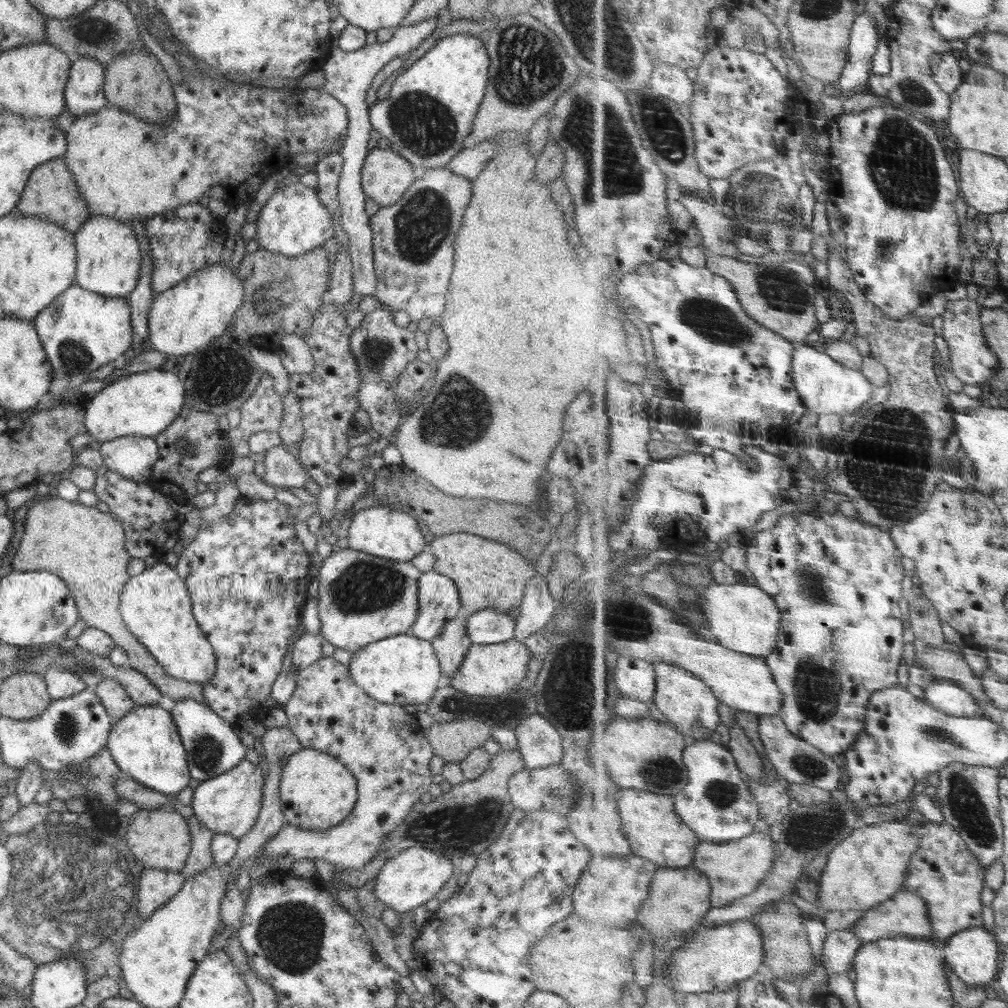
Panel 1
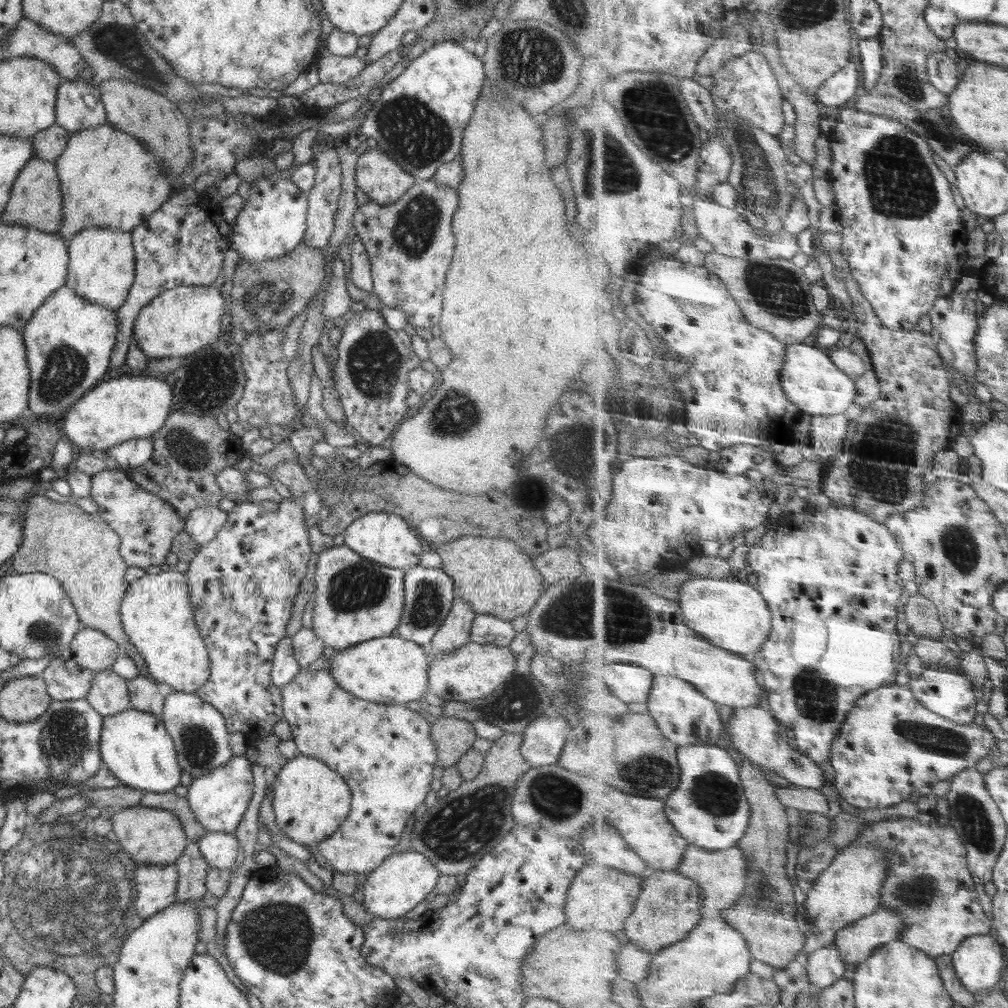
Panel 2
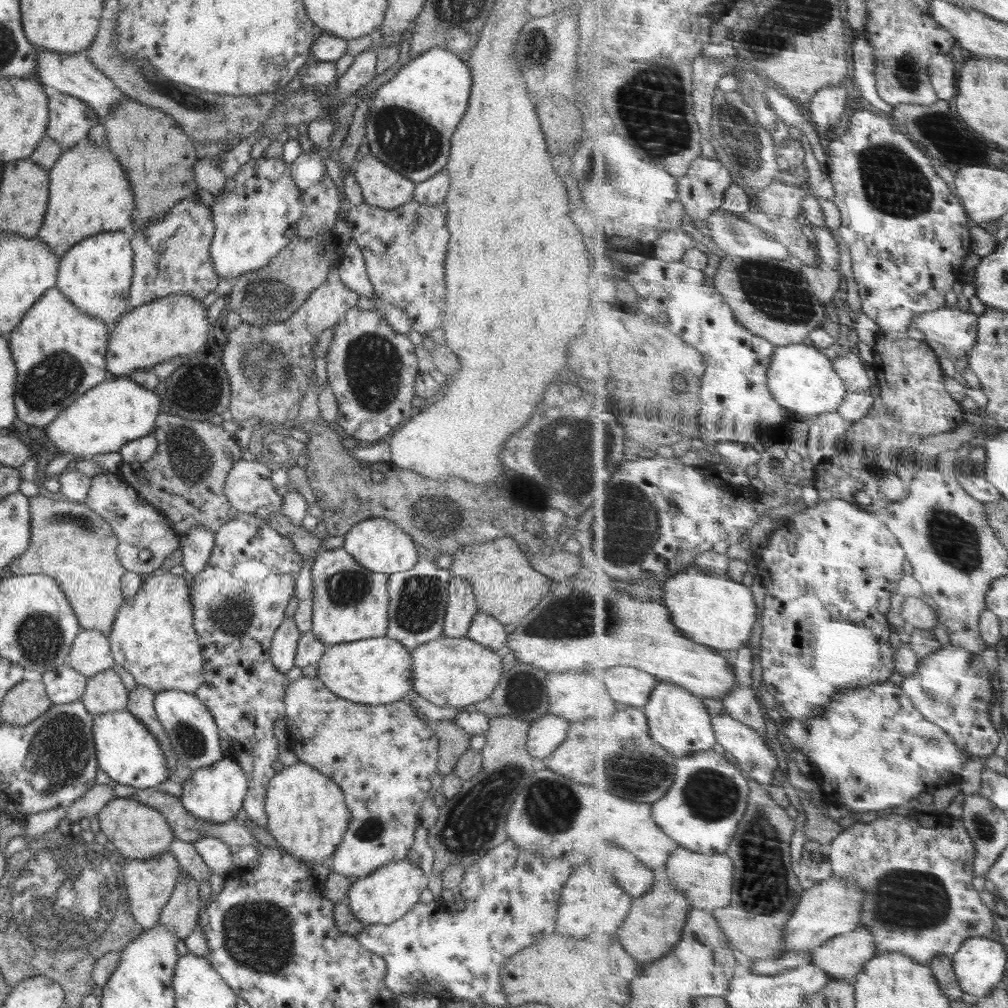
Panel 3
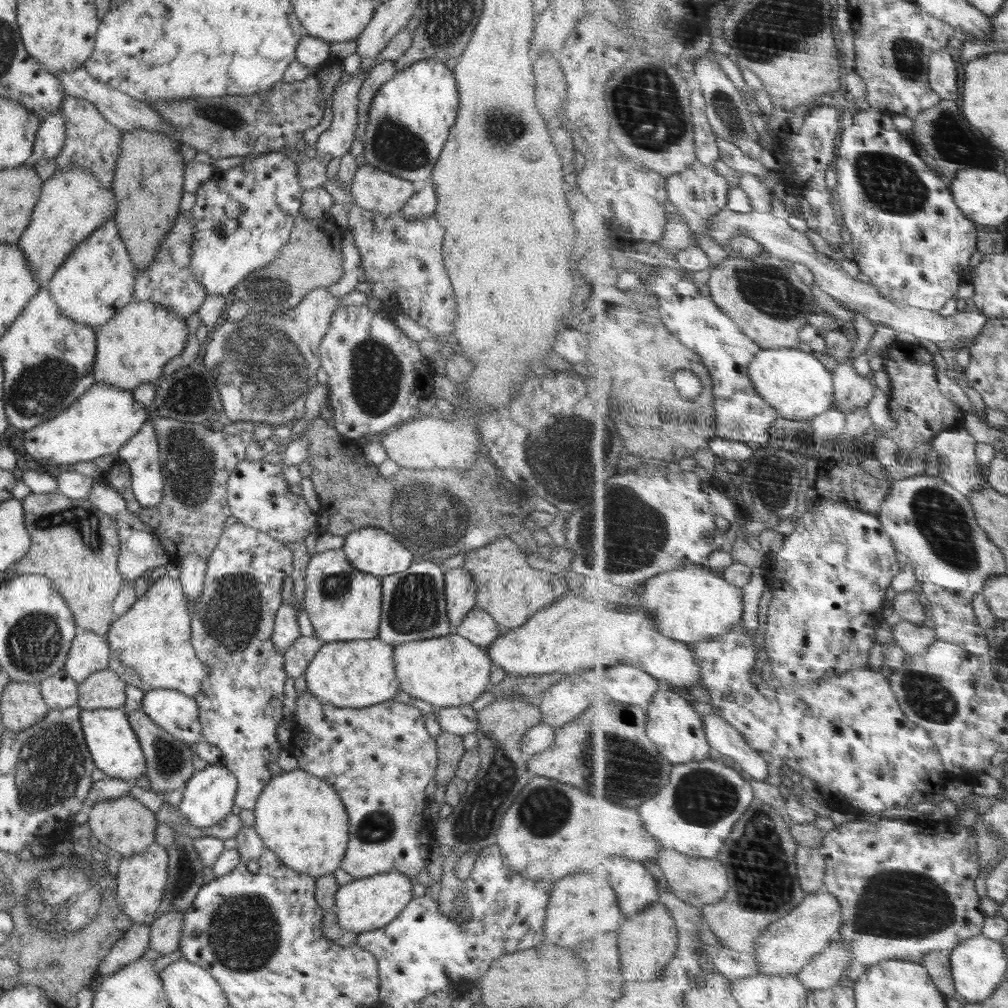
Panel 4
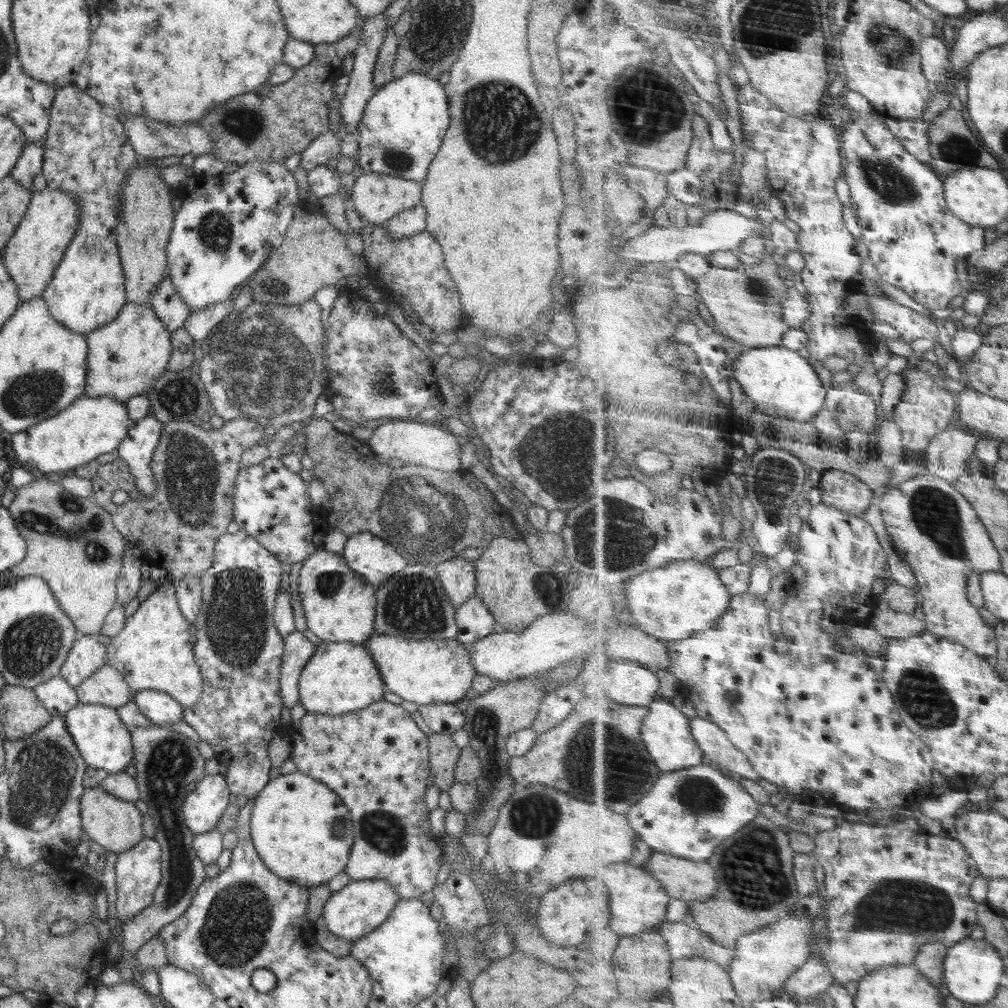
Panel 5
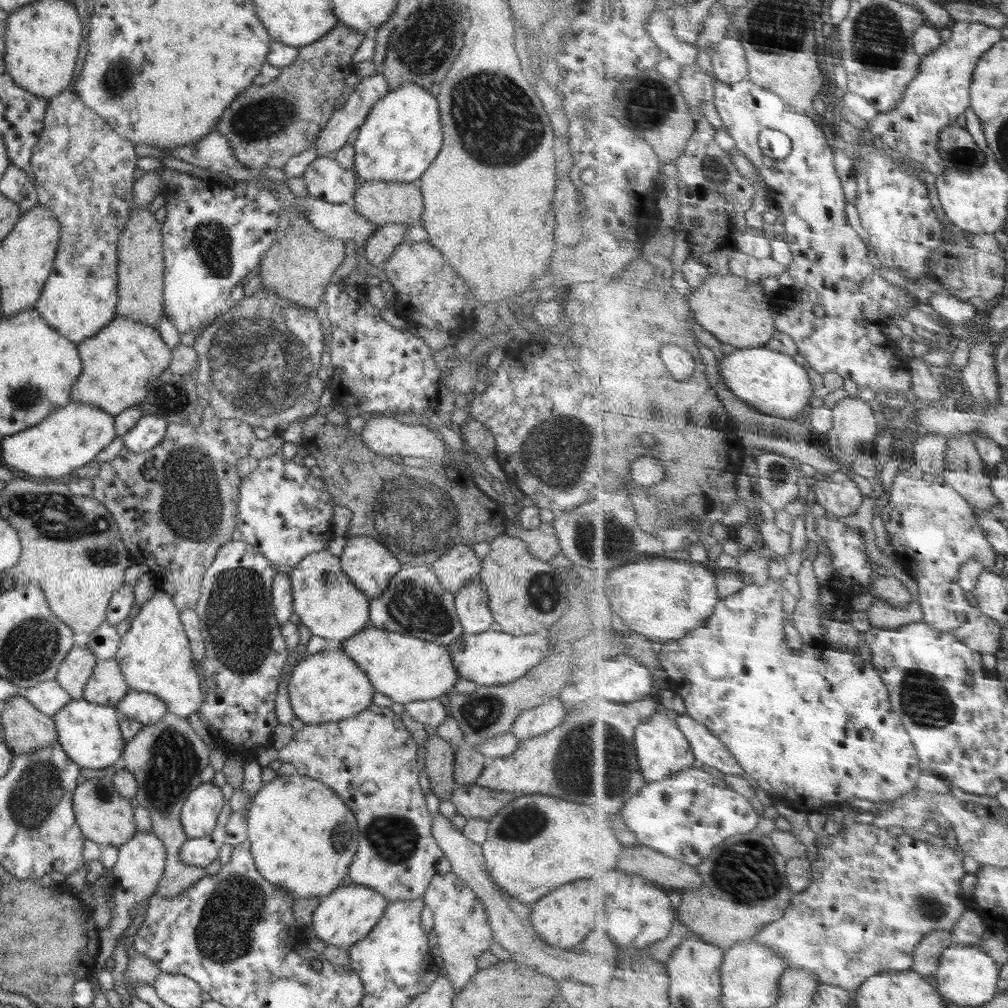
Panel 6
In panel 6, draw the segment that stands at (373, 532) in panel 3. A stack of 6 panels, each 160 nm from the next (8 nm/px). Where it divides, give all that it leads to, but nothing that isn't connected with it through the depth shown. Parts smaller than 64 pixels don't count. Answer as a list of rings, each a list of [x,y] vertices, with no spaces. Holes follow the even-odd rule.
[[[365,535],[347,537],[346,545],[339,559],[341,560],[341,569],[346,573],[346,576],[370,600],[378,598],[390,584],[392,577],[404,566],[380,542]]]

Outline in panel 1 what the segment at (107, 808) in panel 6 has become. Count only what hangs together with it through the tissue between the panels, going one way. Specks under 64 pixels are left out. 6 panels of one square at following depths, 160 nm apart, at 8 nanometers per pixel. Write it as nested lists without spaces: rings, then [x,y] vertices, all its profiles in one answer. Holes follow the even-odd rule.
[[[145,808],[131,816],[125,841],[144,868],[181,872],[191,851],[191,836],[185,818],[171,808]]]

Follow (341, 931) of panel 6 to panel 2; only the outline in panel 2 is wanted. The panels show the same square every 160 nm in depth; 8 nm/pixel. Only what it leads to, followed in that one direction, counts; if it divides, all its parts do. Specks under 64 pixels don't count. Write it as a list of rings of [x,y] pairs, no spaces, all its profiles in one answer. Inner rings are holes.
[[[414,850],[394,852],[382,861],[376,870],[367,873],[363,885],[363,906],[374,918],[397,919],[404,917],[416,904],[420,904],[435,888],[441,874],[422,853]]]

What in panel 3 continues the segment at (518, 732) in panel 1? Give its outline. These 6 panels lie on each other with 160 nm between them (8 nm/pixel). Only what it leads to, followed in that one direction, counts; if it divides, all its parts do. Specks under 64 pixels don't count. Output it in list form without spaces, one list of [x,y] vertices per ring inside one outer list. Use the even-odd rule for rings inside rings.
[[[550,713],[533,721],[527,732],[528,754],[540,761],[550,756],[564,742],[570,723],[569,719]]]

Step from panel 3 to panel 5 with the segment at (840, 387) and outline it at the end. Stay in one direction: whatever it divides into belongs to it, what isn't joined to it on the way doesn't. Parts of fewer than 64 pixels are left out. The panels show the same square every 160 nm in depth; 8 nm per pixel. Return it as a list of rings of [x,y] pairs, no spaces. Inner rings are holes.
[[[782,345],[755,348],[744,352],[735,367],[735,378],[745,394],[754,400],[756,408],[771,416],[794,418],[797,423],[812,422],[827,406],[829,390],[824,387],[810,360],[798,350]]]

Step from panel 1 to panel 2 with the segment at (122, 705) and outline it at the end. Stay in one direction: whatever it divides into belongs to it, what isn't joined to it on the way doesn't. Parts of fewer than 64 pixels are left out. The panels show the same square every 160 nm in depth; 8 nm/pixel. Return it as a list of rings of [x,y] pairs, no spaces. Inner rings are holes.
[[[112,668],[95,673],[85,699],[103,717],[131,708],[127,680],[118,676]]]

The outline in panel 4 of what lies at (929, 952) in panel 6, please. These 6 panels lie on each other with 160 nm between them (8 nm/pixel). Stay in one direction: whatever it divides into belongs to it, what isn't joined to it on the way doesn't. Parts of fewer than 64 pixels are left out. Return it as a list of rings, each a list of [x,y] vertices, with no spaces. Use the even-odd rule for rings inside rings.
[[[936,950],[927,955],[922,963],[931,972],[932,979],[944,993],[958,997],[956,989],[955,971],[952,969],[952,950]]]

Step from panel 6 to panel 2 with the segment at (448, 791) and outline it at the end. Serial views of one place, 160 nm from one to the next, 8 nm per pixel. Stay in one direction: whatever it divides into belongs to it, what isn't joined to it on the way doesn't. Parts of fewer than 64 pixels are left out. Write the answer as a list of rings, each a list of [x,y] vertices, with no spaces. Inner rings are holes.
[[[440,716],[432,721],[431,737],[437,750],[437,764],[455,766],[477,739],[471,722],[454,717]]]

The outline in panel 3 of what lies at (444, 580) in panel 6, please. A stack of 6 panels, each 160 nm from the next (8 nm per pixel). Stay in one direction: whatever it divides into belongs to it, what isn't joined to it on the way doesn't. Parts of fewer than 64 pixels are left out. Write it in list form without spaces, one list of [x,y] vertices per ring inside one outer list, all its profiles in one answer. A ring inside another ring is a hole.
[[[452,574],[448,594],[443,634],[448,638],[466,637],[474,616],[479,612],[472,585]]]

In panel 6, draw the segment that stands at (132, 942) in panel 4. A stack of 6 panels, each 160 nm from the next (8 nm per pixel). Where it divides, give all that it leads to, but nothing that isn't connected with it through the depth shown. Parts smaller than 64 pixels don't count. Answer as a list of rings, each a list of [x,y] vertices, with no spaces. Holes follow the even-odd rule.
[[[166,713],[156,724],[143,726],[125,743],[119,764],[130,771],[136,779],[137,806],[148,808],[153,833],[163,842],[166,849],[166,866],[156,893],[165,897],[184,894],[208,871],[204,867],[192,866],[180,860],[180,849],[188,839],[181,823],[181,810],[188,795],[200,783],[202,770],[209,765],[210,751],[204,741],[190,726],[187,718]]]

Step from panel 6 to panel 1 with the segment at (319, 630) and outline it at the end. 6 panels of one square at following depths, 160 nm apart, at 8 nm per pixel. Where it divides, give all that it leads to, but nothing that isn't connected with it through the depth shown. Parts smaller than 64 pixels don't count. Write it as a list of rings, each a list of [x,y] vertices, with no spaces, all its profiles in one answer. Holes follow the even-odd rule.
[[[346,548],[333,552],[323,560],[319,570],[318,617],[321,622],[321,636],[335,647],[344,650],[362,649],[363,646],[399,634],[411,634],[411,628],[418,618],[418,579],[422,574],[411,561],[396,562]]]

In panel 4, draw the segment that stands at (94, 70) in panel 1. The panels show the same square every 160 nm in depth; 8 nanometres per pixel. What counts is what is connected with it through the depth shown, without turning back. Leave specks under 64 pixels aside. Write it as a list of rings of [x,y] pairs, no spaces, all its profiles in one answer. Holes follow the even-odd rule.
[[[59,107],[46,119],[41,120],[32,147],[32,154],[25,164],[34,167],[44,158],[55,157],[64,146],[66,132],[68,132],[68,125],[66,125],[66,119]]]

